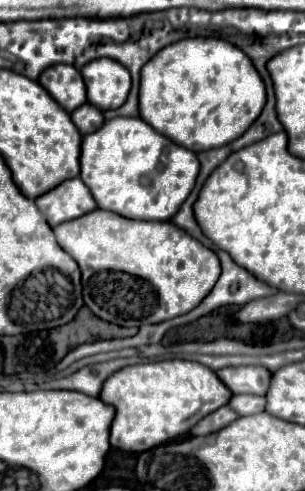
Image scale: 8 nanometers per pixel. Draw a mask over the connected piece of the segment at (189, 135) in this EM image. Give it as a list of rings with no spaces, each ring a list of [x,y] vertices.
[[[196,36],[162,48],[142,68],[140,116],[160,134],[192,152],[220,148],[240,138],[260,116],[266,86],[252,60],[230,40]]]

